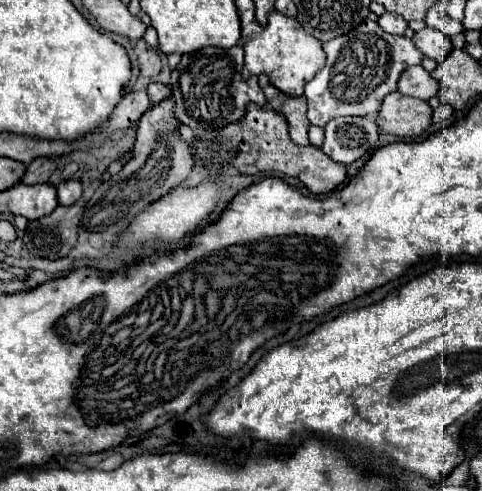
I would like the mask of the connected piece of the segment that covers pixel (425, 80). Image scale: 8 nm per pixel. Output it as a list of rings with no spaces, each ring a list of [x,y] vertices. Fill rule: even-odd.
[[[414,65],[408,67],[400,79],[398,79],[398,91],[410,97],[418,97],[428,101],[430,97],[438,95],[440,87],[436,83],[436,79],[432,79],[432,75],[422,67],[422,65]]]

